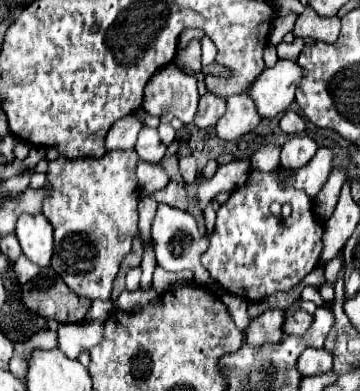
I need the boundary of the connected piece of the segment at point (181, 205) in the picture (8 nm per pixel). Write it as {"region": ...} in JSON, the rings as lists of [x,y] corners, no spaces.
{"region":[[[169,182],[163,190],[155,192],[155,200],[179,210],[187,210],[187,192],[185,192],[185,186],[179,182]]]}

